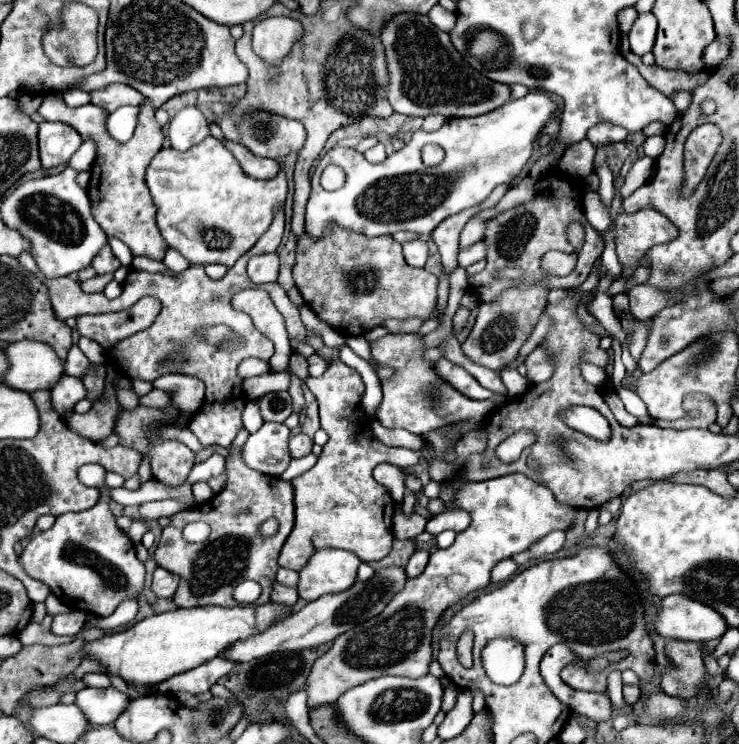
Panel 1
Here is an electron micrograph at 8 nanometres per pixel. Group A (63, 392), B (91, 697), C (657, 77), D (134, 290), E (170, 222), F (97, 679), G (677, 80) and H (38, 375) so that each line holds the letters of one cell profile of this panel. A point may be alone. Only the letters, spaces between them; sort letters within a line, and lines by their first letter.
A
B
C G
D
E
F
H

